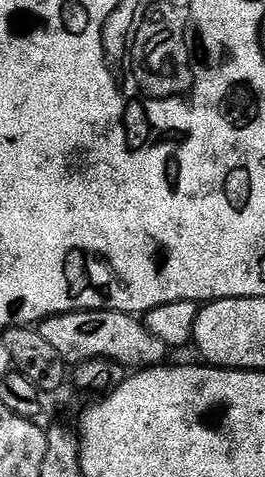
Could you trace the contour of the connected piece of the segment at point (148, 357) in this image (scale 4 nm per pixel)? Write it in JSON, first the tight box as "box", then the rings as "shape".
{"box":[38,309,169,367],"shape":[[[83,309],[80,313],[62,313],[39,322],[38,331],[68,363],[105,358],[124,367],[154,367],[168,360],[169,350],[157,335],[148,331],[138,316],[112,309]]]}

